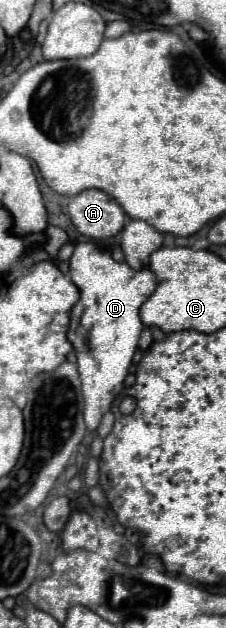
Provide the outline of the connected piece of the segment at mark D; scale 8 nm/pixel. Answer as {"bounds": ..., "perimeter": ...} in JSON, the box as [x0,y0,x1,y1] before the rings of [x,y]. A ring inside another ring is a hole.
{"bounds":[67,243,157,431],"perimeter":[[[93,243],[75,245],[69,261],[69,275],[81,297],[71,311],[67,339],[77,355],[77,371],[81,377],[84,399],[84,421],[89,431],[95,431],[101,417],[109,411],[113,399],[124,387],[139,335],[143,331],[139,309],[155,291],[157,281],[149,269],[135,271],[127,263],[117,263],[109,251],[101,251]]]}

